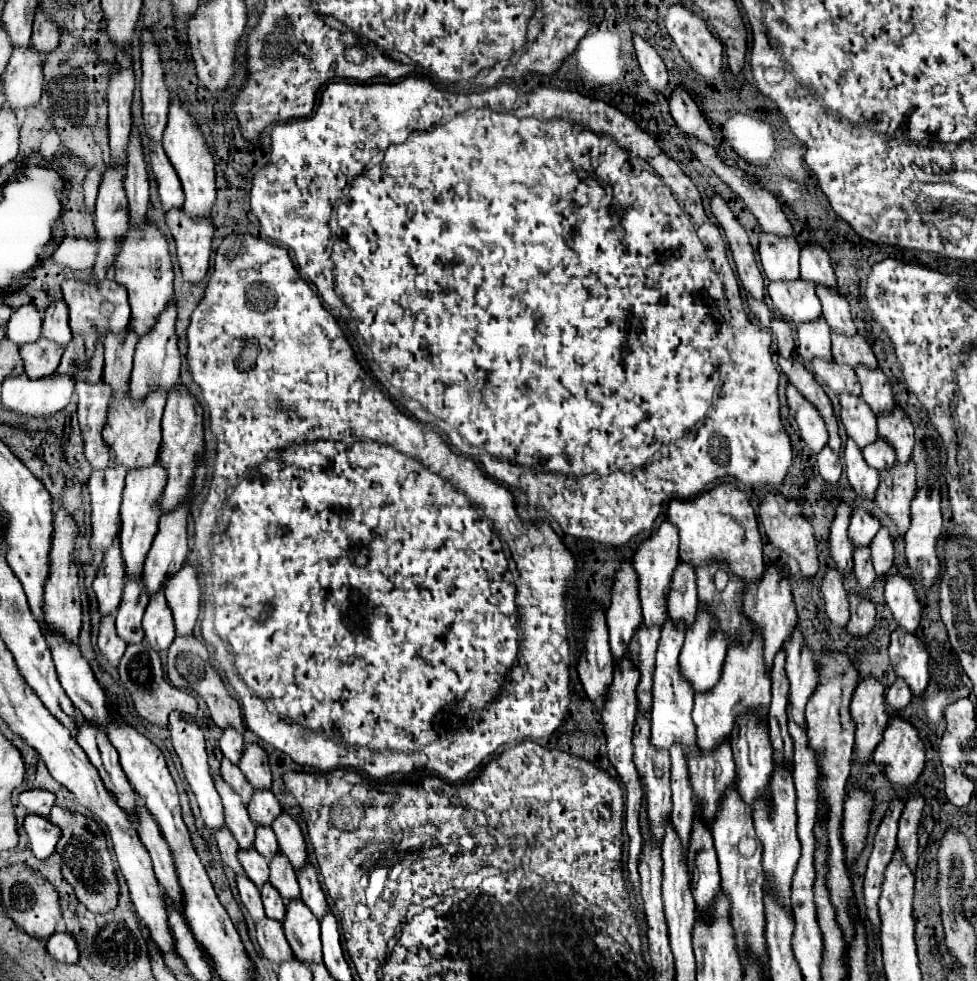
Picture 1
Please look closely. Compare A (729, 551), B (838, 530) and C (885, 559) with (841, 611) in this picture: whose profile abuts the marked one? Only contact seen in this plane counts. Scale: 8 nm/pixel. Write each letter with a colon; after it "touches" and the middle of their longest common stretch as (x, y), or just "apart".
A: apart
B: touches (837, 569)
C: apart

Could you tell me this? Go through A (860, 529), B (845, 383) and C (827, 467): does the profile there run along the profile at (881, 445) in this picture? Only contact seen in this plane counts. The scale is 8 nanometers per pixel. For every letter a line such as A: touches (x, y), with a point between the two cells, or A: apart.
A: apart
B: apart
C: apart

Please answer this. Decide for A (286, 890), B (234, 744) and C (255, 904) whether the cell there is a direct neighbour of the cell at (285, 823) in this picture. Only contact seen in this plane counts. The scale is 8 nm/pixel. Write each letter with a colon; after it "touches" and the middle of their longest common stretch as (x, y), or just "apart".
A: touches (289, 859)
B: apart
C: apart

